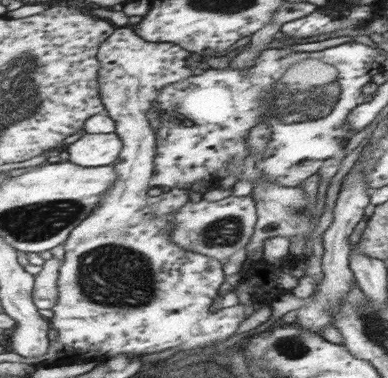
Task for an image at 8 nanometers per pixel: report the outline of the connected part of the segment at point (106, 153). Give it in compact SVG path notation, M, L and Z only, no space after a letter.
M85 133L68 148L68 160L85 167L113 165L124 149L124 142L118 133Z

